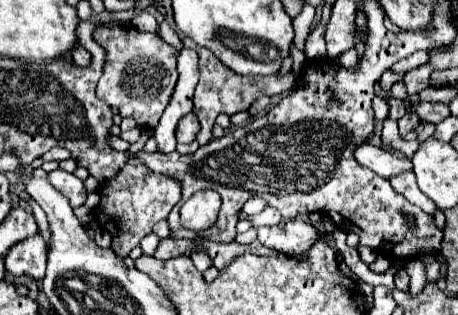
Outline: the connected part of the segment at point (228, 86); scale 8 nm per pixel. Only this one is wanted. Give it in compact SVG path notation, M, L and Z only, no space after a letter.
M183 38L183 46L185 48L193 48L197 50L199 54L199 72L201 72L201 78L199 78L199 84L195 88L195 116L199 118L201 122L201 132L197 134L197 142L199 144L207 144L211 140L211 130L213 130L213 124L217 120L219 114L237 114L237 112L245 112L249 110L249 106L263 96L277 96L277 94L283 94L283 92L289 92L293 88L293 82L295 82L295 76L293 72L289 74L283 74L283 76L239 76L235 72L231 72L227 66L223 66L207 48L195 44L191 38Z

